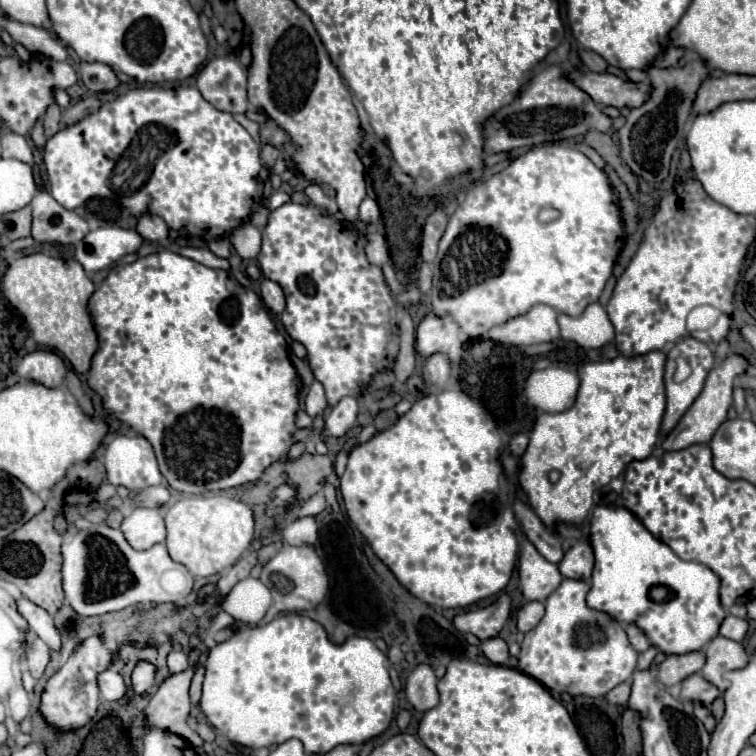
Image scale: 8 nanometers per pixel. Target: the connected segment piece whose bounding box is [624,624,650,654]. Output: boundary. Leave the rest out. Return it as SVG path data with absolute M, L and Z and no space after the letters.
M624 624L624 632L626 632L630 644L636 648L638 654L642 654L644 650L650 648L650 642L648 642L648 638L644 636L644 632L640 632L640 628L636 628L634 624Z

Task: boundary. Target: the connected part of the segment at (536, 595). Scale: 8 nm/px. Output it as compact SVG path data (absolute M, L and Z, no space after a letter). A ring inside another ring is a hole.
M520 534L520 584L526 600L544 602L562 582L556 564L544 560L544 556L534 548L534 544Z

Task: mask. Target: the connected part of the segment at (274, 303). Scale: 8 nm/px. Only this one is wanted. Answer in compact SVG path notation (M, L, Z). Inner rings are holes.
M264 278L260 284L260 296L262 296L266 308L270 308L274 314L282 314L282 310L286 306L284 304L284 292L276 282Z

